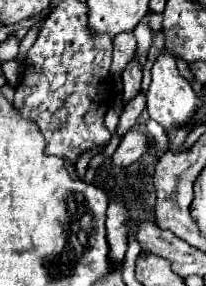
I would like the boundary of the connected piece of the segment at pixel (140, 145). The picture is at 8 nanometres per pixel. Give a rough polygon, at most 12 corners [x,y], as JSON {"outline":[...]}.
{"outline":[[129,131],[119,143],[111,165],[129,167],[151,143],[141,131]]}

